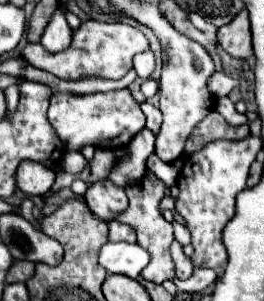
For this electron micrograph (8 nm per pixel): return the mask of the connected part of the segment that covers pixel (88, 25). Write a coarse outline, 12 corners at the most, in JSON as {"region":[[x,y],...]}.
{"region":[[87,20],[67,50],[27,44],[63,80],[119,80],[149,48],[133,26]]}

